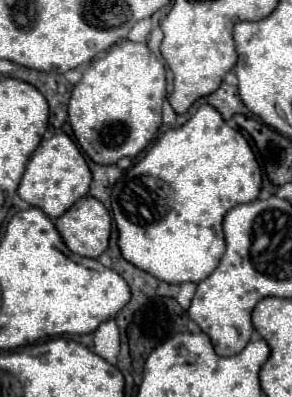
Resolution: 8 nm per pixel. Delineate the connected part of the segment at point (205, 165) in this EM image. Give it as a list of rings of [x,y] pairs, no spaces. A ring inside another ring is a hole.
[[[200,106],[180,128],[164,132],[146,156],[126,170],[124,192],[112,202],[122,256],[170,284],[202,282],[224,254],[224,214],[260,194],[260,164],[242,136],[212,106]]]

